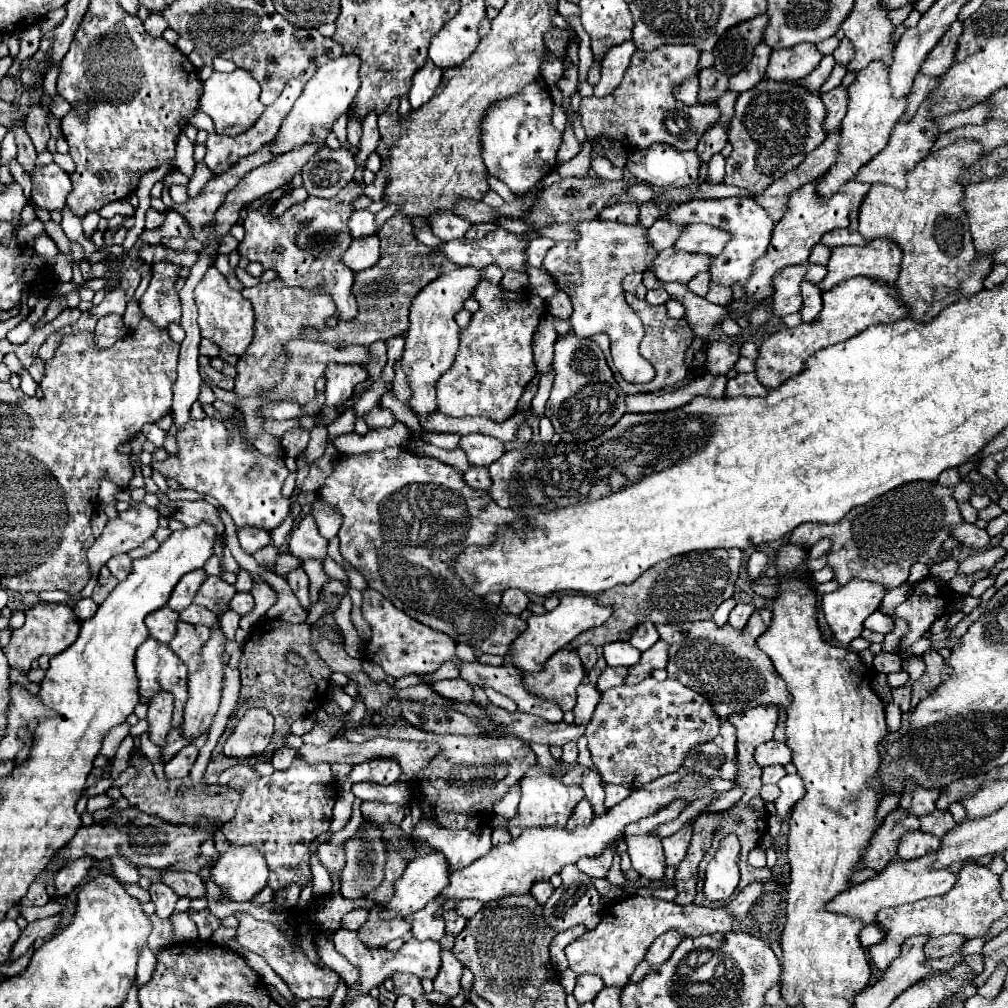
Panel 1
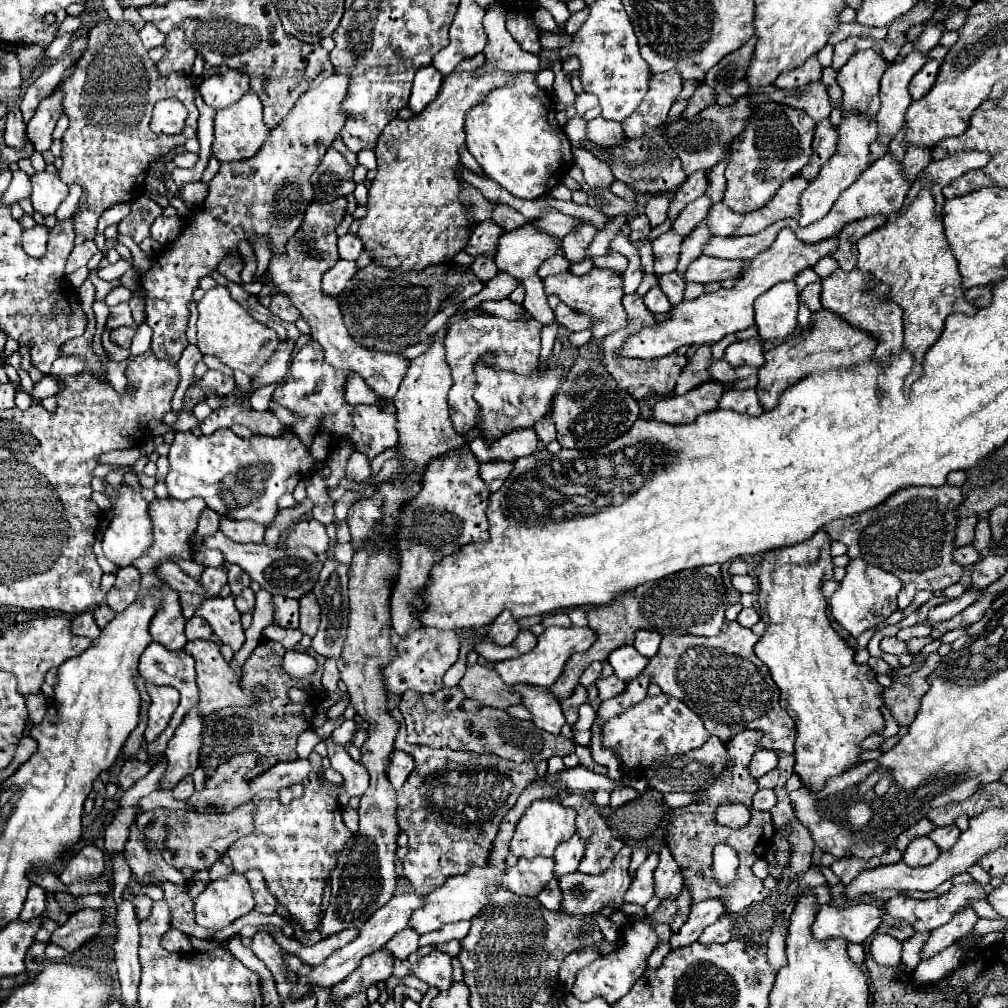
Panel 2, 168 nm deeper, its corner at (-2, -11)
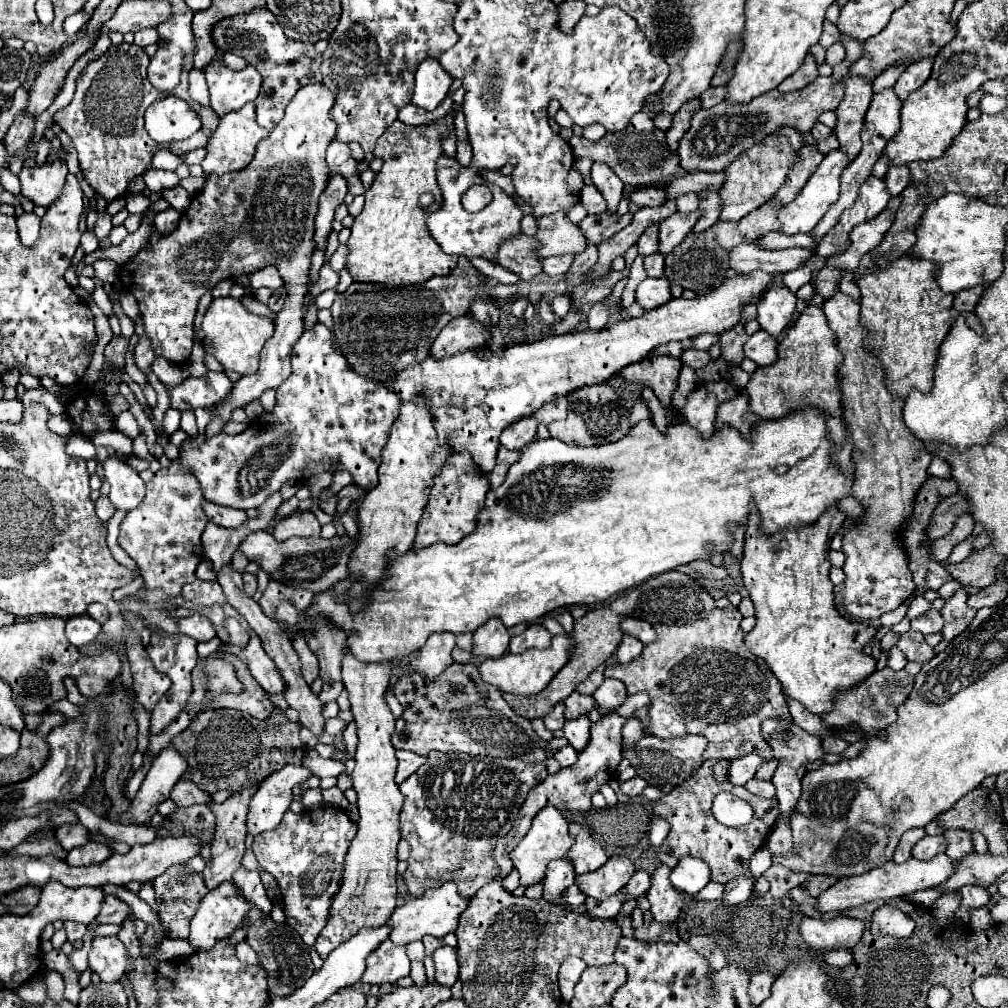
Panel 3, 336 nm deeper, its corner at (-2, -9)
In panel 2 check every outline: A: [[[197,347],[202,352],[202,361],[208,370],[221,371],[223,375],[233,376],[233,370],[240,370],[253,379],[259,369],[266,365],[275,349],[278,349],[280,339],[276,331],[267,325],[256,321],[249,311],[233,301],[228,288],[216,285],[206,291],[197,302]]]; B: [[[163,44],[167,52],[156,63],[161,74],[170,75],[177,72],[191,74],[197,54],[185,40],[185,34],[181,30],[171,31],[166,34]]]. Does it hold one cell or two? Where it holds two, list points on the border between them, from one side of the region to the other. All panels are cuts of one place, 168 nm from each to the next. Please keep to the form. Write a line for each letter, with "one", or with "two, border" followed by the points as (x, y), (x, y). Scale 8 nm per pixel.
A: two, border (203, 356), (205, 354), (216, 356), (232, 370)
B: one

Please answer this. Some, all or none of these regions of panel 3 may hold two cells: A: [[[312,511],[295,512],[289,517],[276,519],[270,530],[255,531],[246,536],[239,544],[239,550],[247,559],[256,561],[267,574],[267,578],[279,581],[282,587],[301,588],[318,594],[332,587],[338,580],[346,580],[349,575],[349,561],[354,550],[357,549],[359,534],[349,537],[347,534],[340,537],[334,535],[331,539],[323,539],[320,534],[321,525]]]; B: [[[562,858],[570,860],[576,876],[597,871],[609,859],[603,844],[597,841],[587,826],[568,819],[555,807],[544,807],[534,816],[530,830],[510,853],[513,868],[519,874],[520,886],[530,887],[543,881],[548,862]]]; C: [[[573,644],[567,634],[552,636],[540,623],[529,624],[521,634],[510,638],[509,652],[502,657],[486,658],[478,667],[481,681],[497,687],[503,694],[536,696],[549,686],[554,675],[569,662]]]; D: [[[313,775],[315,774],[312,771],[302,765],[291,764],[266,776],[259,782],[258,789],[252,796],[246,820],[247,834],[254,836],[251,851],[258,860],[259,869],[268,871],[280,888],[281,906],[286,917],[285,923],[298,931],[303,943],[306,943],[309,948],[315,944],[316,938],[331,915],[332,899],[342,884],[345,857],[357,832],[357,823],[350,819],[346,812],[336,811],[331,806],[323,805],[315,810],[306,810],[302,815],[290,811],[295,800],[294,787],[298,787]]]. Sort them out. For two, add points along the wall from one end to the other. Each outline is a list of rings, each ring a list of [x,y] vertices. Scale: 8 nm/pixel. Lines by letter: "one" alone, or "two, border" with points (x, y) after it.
A: two, border (270, 530), (276, 539), (281, 540), (295, 535), (319, 536)
B: two, border (568, 819), (568, 831), (574, 841), (566, 851), (565, 857)
C: two, border (553, 636), (550, 645), (546, 648), (533, 647), (519, 653), (509, 652)
D: two, border (289, 810), (281, 817), (273, 829), (262, 831), (254, 836)

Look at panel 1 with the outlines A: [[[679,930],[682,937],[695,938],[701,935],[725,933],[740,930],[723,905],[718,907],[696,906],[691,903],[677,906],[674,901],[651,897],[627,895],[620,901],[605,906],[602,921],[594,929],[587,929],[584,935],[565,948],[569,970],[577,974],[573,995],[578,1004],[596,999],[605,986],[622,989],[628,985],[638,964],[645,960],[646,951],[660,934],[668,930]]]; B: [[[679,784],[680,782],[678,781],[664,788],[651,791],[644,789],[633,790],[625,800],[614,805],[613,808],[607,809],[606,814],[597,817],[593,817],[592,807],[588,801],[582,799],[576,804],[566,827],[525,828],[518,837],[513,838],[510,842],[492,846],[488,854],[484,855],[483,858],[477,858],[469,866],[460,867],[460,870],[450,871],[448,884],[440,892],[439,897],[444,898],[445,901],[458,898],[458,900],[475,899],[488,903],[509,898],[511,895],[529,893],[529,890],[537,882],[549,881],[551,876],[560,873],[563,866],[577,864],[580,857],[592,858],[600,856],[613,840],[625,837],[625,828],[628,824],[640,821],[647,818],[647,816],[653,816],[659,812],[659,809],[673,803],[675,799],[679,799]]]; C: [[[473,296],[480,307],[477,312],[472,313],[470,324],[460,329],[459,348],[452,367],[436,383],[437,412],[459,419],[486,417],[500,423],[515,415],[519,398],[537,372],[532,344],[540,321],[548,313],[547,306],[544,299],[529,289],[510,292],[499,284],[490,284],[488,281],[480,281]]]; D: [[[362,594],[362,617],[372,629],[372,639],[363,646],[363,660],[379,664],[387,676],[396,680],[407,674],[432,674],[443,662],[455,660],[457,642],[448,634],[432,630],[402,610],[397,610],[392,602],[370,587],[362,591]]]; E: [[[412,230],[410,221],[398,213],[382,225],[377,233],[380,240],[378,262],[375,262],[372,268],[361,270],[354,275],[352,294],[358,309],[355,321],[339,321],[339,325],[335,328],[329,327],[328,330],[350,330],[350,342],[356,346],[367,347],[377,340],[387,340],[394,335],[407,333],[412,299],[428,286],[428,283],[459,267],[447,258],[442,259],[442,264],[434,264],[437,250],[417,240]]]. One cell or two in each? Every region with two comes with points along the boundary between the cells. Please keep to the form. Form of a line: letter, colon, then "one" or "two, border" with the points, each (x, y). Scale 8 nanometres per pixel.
A: two, border (577, 975), (585, 972), (594, 973), (605, 985)
B: two, border (593, 817), (587, 825), (581, 825), (574, 830), (568, 830), (566, 826)
C: one
D: one
E: one

